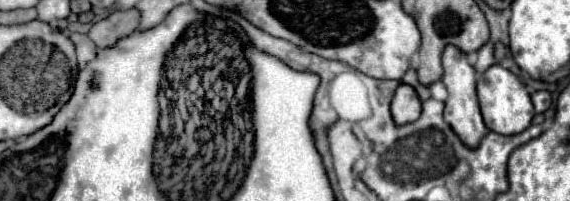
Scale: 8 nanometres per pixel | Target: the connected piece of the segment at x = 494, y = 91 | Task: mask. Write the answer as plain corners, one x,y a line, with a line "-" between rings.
492,65
488,71
478,75
478,99
480,99
480,113
486,127
500,135
516,135
524,131
534,117
534,107
526,87
514,73
510,73
500,65

